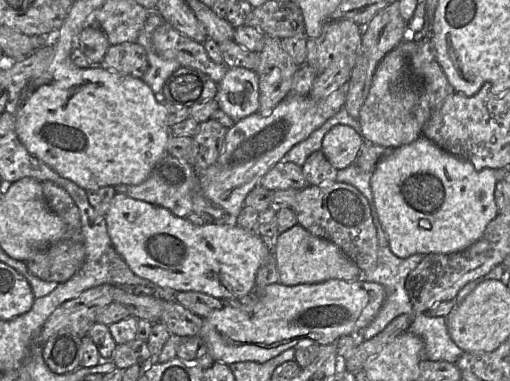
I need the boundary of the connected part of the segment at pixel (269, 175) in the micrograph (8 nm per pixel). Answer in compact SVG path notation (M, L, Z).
M280 161L274 165L259 181L258 186L268 190L296 189L309 186L302 172L302 167L292 162Z

